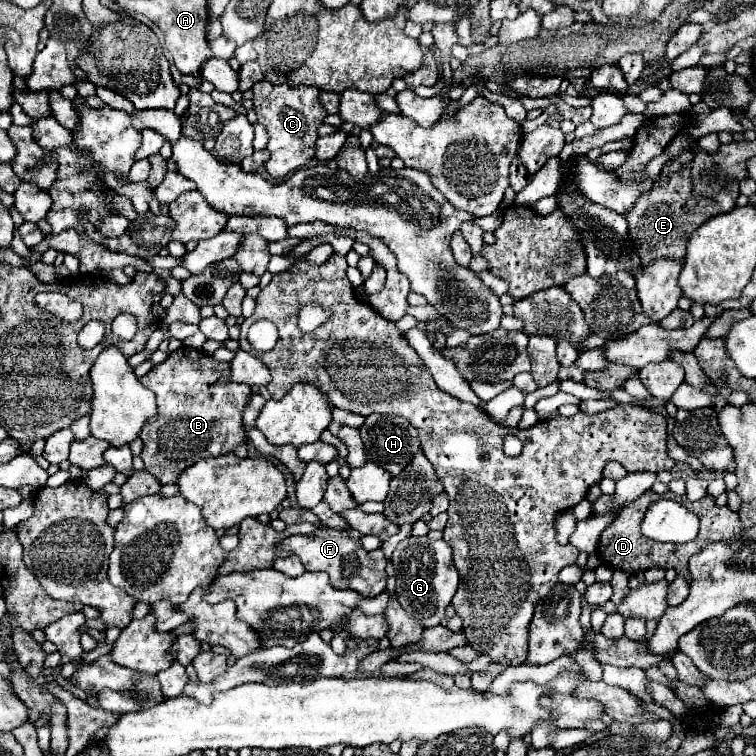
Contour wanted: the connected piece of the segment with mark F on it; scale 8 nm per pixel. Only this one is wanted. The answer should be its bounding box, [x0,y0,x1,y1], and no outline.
[278,527,386,597]

